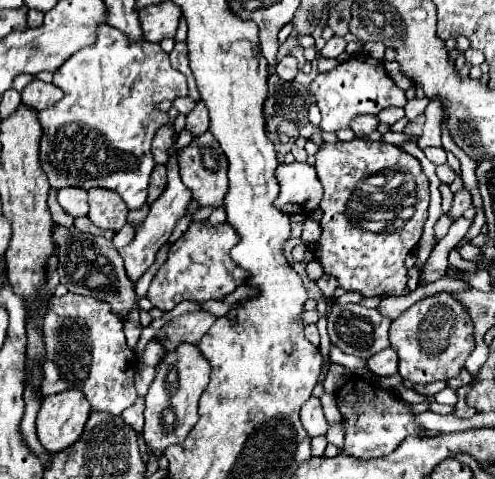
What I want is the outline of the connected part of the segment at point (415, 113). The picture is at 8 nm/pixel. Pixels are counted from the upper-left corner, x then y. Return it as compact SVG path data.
M423 97L421 99L411 99L411 101L407 101L407 105L403 107L405 109L405 117L409 119L409 121L413 121L415 117L419 117L419 115L424 113L425 108L429 103L429 99L427 97Z

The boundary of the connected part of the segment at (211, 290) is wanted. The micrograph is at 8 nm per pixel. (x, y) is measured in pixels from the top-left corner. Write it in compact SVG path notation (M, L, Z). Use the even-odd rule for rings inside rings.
M195 221L189 225L185 235L177 239L171 249L167 261L161 265L157 275L153 277L147 297L153 307L161 311L171 311L183 299L205 303L209 299L223 299L227 293L235 291L245 281L245 271L233 263L229 257L229 249L237 243L237 235L233 229L223 225L211 225L209 221Z

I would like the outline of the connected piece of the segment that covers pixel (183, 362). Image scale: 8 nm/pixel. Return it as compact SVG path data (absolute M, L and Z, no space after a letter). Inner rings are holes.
M181 343L175 351L163 349L163 359L155 367L155 379L149 385L149 393L145 397L145 427L143 437L149 449L159 457L163 449L175 443L185 441L193 425L199 421L197 401L209 383L211 365L197 345Z

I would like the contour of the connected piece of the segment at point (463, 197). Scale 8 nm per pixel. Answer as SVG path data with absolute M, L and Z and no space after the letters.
M461 189L459 193L455 193L455 199L453 199L453 205L451 205L451 211L447 213L451 217L451 221L459 219L463 215L463 211L467 211L471 207L471 195L467 189Z

